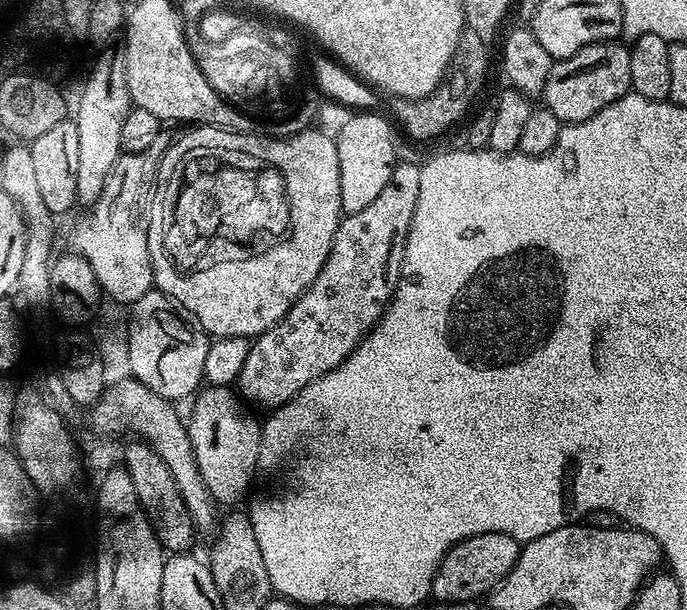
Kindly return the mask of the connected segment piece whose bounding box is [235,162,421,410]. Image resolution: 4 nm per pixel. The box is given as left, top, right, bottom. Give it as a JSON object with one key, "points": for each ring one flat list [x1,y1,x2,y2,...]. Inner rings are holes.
{"points":[[397,163,394,170,396,180,390,178,392,188,382,190,384,196,378,194,380,200,374,198,376,204,370,202,370,206,366,206,368,212,360,216,360,256,328,256,318,278,314,278,312,285,296,299,294,306,290,306,285,316,270,330,252,340,252,349,250,354,246,354,246,362,242,365,235,387,253,409,275,410,290,402,290,398,294,398,294,394,301,392,307,384,337,368,375,328,387,310,388,301,391,300,394,291,393,281,388,281,388,259,392,256,392,247,395,244,400,250,406,246,410,222,414,218,418,202,420,170,419,163],[376,216,384,216,384,232,376,232,376,240,372,240,372,236,368,236,368,220,376,220]]}

